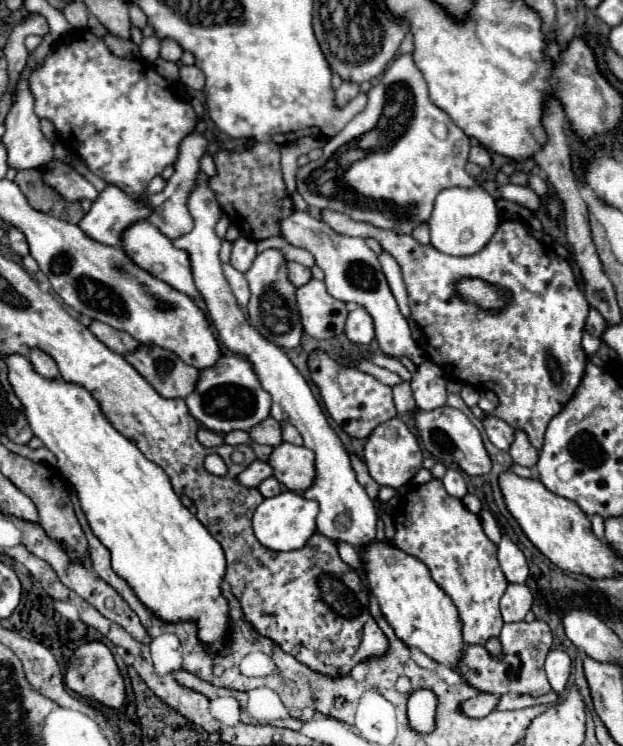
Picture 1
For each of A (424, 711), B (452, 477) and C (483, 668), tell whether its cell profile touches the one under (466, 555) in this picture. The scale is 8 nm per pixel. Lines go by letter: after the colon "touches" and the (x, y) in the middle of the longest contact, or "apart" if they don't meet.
A: apart
B: touches (448, 492)
C: touches (474, 643)

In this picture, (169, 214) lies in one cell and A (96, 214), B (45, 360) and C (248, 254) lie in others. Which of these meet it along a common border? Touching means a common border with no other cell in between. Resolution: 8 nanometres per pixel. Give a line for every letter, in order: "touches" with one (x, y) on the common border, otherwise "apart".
A: touches (149, 206)
B: apart
C: apart

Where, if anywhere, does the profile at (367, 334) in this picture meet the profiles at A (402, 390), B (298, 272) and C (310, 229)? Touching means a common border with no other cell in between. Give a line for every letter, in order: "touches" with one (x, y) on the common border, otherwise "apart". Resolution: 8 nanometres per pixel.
A: apart
B: apart
C: touches (371, 318)

